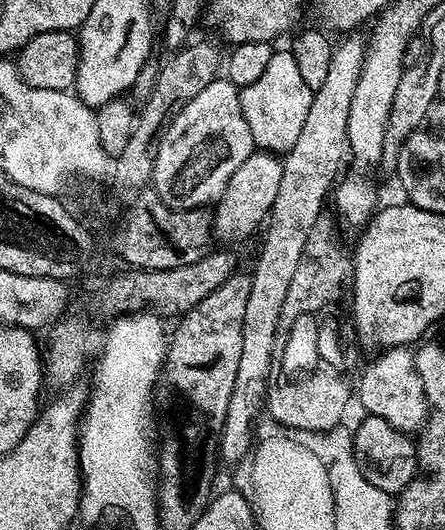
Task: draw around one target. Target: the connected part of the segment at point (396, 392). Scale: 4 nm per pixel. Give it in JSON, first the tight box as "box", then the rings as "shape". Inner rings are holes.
{"box":[355,346,429,432],"shape":[[[390,346],[382,349],[381,354],[355,382],[355,398],[361,401],[366,415],[374,414],[379,420],[387,420],[391,428],[406,432],[417,432],[424,427],[429,417],[429,401],[423,392],[423,380],[415,368],[414,351],[404,346]]]}

